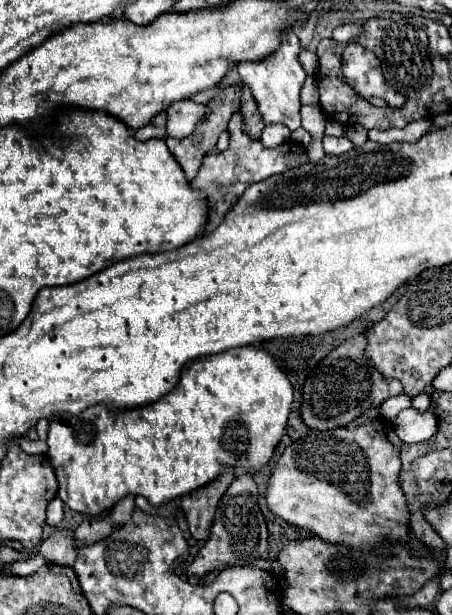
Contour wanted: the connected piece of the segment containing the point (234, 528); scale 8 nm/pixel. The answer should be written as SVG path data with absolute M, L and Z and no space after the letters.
M239 473L235 477L235 481L229 485L229 489L225 491L225 495L221 497L213 525L211 525L211 535L187 571L191 575L197 575L199 581L203 583L207 573L221 569L225 565L227 567L249 567L257 559L267 557L267 549L269 549L267 537L269 535L267 535L265 519L263 519L259 503L257 503L257 485L255 485L251 473Z

